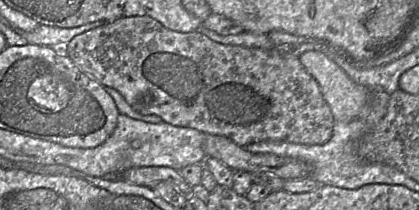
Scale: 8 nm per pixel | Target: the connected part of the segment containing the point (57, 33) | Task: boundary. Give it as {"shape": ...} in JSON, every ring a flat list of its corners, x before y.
{"shape":[[97,21,75,28,60,28,39,25,30,32,22,32,28,43,32,45,54,46,68,43,73,37,86,31,105,25,107,22]]}

